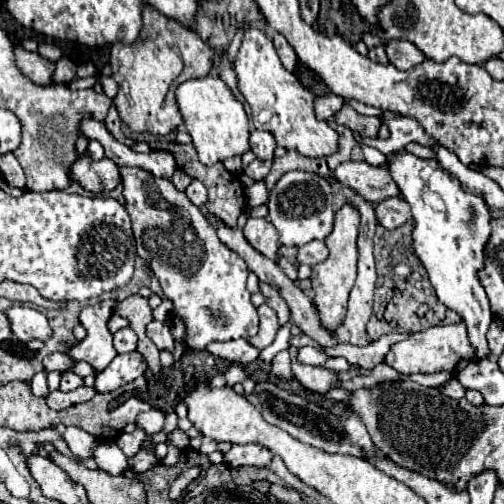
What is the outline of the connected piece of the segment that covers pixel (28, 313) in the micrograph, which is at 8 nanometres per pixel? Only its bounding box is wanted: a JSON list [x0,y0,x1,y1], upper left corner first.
[4,307,52,341]

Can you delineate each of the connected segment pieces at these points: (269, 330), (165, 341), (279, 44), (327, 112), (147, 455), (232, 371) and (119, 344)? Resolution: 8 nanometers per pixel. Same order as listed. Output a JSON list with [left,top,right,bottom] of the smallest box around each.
[[248,305,280,349],[146,321,174,351],[272,33,298,71],[314,93,344,121],[128,449,158,473],[224,365,246,387],[114,327,136,353]]

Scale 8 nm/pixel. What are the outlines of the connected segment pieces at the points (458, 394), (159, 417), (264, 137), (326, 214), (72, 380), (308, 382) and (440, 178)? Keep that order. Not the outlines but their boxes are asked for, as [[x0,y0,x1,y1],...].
[[438,379,466,399],[136,408,164,435],[250,131,276,161],[268,171,334,247],[60,371,82,391],[290,347,338,393],[386,151,492,359]]

